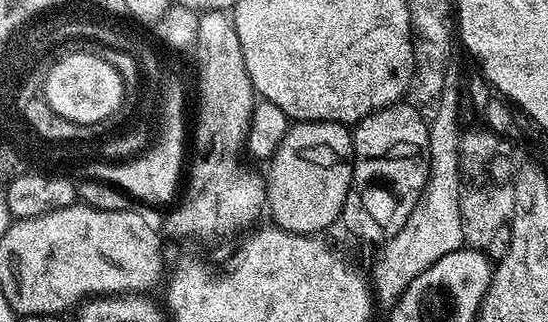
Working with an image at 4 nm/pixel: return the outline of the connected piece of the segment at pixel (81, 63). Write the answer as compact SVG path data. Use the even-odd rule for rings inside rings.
M66 53L48 71L43 87L43 99L65 119L79 125L104 122L122 109L124 82L122 75L99 53Z

